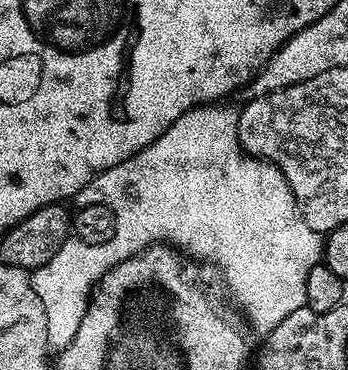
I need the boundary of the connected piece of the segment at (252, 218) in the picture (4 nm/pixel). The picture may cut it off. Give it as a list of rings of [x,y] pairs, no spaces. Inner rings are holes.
[[[204,105],[186,111],[184,115],[177,117],[177,121],[173,121],[173,125],[169,125],[169,129],[165,129],[165,133],[161,133],[161,137],[157,137],[157,141],[145,145],[145,149],[141,149],[133,157],[105,169],[99,175],[94,175],[75,195],[74,202],[79,205],[89,202],[108,205],[123,203],[123,212],[120,210],[115,216],[115,232],[113,237],[109,237],[109,241],[105,241],[101,245],[89,245],[85,241],[69,237],[65,241],[65,245],[61,245],[61,249],[57,249],[57,253],[53,253],[53,257],[49,257],[49,261],[45,261],[45,265],[41,265],[35,271],[30,272],[33,289],[45,305],[45,325],[49,325],[47,345],[52,352],[63,351],[71,344],[73,337],[77,337],[77,331],[81,329],[81,321],[87,312],[87,304],[91,301],[91,292],[94,291],[95,284],[101,281],[101,277],[105,277],[105,273],[109,273],[109,269],[113,269],[121,261],[133,257],[139,251],[147,250],[148,247],[154,247],[156,243],[166,243],[192,260],[204,259],[205,262],[219,267],[224,281],[227,282],[228,289],[231,290],[232,297],[235,298],[236,305],[243,310],[244,317],[251,322],[252,329],[259,334],[259,337],[267,336],[274,327],[281,325],[281,321],[285,321],[285,317],[289,317],[289,313],[297,313],[297,309],[307,306],[305,301],[305,277],[309,277],[309,269],[316,267],[323,258],[324,236],[312,229],[303,220],[303,215],[299,212],[299,206],[295,204],[293,193],[281,171],[274,167],[272,163],[268,163],[267,160],[257,159],[254,155],[248,155],[244,151],[239,140],[239,111],[236,108],[223,106],[227,105]]]

